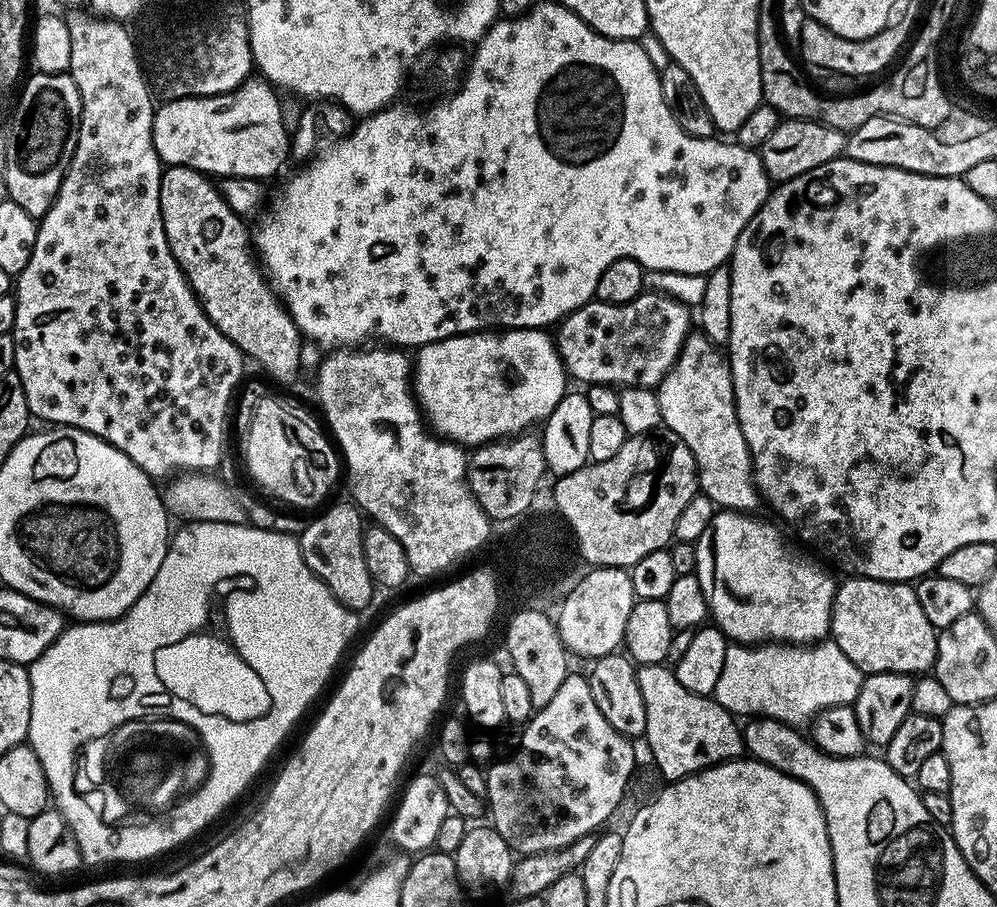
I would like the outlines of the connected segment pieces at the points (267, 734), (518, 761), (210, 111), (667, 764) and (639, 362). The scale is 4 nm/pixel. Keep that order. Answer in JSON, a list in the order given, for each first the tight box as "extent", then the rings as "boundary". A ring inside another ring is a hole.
[{"extent":[27,522,357,864],"boundary":[[[188,522],[171,533],[168,542],[168,553],[162,558],[162,566],[158,566],[158,574],[146,586],[146,590],[130,606],[128,612],[123,612],[117,620],[102,620],[99,622],[76,622],[65,627],[47,650],[27,665],[32,691],[30,706],[30,730],[27,743],[38,754],[38,762],[42,762],[42,770],[48,779],[48,790],[55,807],[64,816],[64,821],[70,826],[74,838],[78,842],[81,861],[87,864],[112,864],[115,860],[148,860],[159,852],[168,852],[179,844],[187,842],[191,836],[196,836],[231,800],[236,800],[244,792],[244,787],[264,768],[264,763],[272,756],[272,751],[284,740],[284,735],[296,724],[296,719],[308,708],[308,703],[319,694],[328,680],[328,675],[336,668],[344,647],[352,640],[356,632],[357,613],[351,608],[344,608],[334,598],[334,594],[306,566],[302,558],[300,541],[295,536],[287,536],[281,532],[271,532],[265,528],[254,528],[245,522],[242,524],[227,524],[226,522]],[[168,696],[184,696],[184,723],[188,720],[200,720],[197,737],[204,740],[203,751],[208,763],[208,776],[204,779],[202,790],[183,800],[170,814],[165,814],[160,824],[148,824],[148,828],[128,828],[128,832],[112,832],[112,828],[104,828],[88,808],[84,808],[84,800],[76,800],[72,796],[72,748],[80,744],[80,739],[88,736],[102,736],[106,730],[114,730],[118,726],[128,726],[133,723],[132,716],[141,715],[142,710],[149,704],[168,704]]]},{"extent":[486,674,638,857],"boundary":[[[570,674],[564,679],[554,698],[550,698],[550,702],[523,725],[516,751],[500,759],[504,760],[497,759],[486,772],[486,808],[490,816],[492,812],[491,826],[505,839],[513,853],[521,857],[565,848],[578,838],[603,829],[607,825],[604,823],[615,814],[632,772],[638,768],[631,739],[618,734],[618,730],[602,718],[602,710],[598,710],[590,695],[588,678],[584,674]]]},{"extent":[152,78,290,181],"boundary":[[[249,78],[244,83],[238,85],[233,92],[223,92],[221,96],[182,96],[172,98],[169,104],[164,104],[155,109],[152,117],[152,141],[154,142],[154,150],[160,156],[161,161],[165,165],[186,166],[204,173],[209,178],[223,178],[226,176],[241,176],[242,178],[250,178],[251,180],[267,181],[267,176],[272,176],[284,164],[284,159],[289,159],[289,141],[290,128],[284,125],[284,112],[280,109],[281,97],[278,95],[277,89],[273,88],[267,80],[263,78]]]},{"extent":[636,664,745,781],"boundary":[[[664,664],[639,665],[636,677],[638,690],[642,690],[642,702],[646,702],[643,738],[650,742],[655,771],[660,771],[665,781],[681,780],[703,768],[739,760],[745,755],[744,734],[737,717],[727,712],[715,698],[686,690],[686,686],[678,682],[675,671]]]},{"extent":[554,290,694,389],"boundary":[[[647,290],[634,297],[632,301],[621,304],[607,304],[596,298],[560,321],[554,332],[556,350],[560,353],[565,373],[571,379],[573,376],[574,379],[581,380],[581,385],[611,384],[621,389],[655,389],[662,382],[662,378],[672,371],[689,332],[693,331],[694,316],[688,312],[691,312],[689,305],[660,292]]]}]

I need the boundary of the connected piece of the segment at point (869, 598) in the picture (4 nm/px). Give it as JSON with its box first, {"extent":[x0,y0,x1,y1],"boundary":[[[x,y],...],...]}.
{"extent":[831,576,938,674],"boundary":[[[852,576],[839,585],[832,603],[831,639],[865,674],[924,674],[936,662],[938,629],[926,619],[915,587],[908,582]]]}

